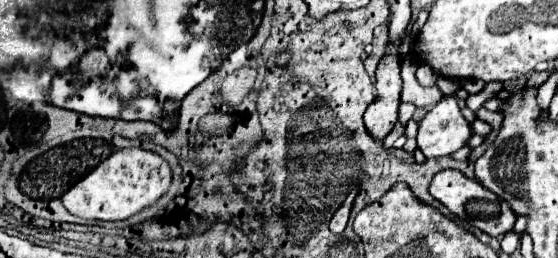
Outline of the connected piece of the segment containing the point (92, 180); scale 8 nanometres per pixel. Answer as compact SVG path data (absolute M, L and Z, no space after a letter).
M123 148L113 150L109 158L97 164L97 168L93 168L73 188L69 188L61 196L61 202L73 216L79 218L125 220L159 200L169 190L169 184L171 168L159 154L143 148Z

